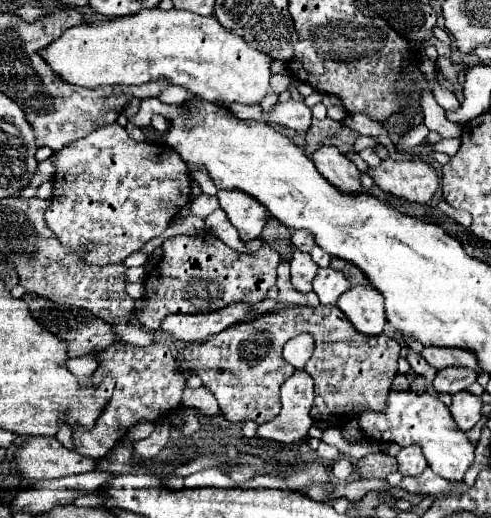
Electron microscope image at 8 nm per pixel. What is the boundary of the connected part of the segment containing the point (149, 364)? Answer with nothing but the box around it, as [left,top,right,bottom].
[73,343,185,457]

